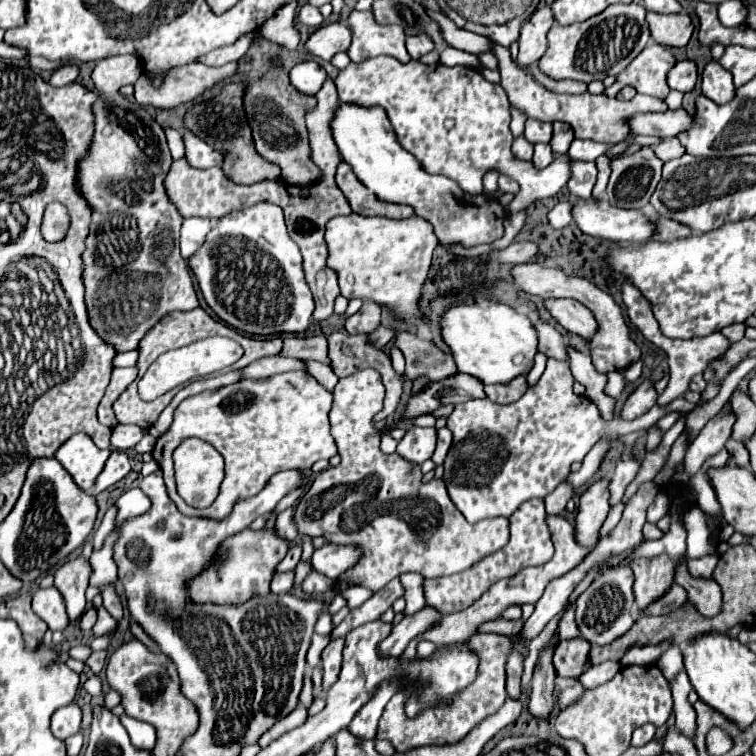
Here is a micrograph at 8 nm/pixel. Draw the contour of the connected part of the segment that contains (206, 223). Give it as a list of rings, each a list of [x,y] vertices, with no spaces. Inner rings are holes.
[[[200,217],[184,219],[182,231],[180,231],[180,249],[186,261],[204,245],[204,239],[210,229],[212,229],[210,219],[200,219]]]

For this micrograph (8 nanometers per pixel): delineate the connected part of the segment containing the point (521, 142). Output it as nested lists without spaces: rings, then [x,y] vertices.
[[[524,135],[516,137],[514,143],[512,143],[512,153],[514,153],[518,159],[528,159],[528,153],[532,153],[532,149],[534,149],[534,143],[526,141]]]

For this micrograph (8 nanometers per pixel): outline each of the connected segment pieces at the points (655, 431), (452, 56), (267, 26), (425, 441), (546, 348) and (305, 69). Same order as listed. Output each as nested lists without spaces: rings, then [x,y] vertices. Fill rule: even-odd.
[[[654,423],[654,425],[650,425],[648,435],[646,435],[646,449],[648,449],[648,451],[654,451],[654,449],[660,445],[662,435],[664,435],[664,431],[662,431],[662,429],[658,429],[658,427],[656,427],[656,423]]]
[[[450,46],[440,53],[439,61],[446,66],[462,65],[472,69],[480,69],[482,67],[476,55]]]
[[[292,1],[292,3],[286,3],[282,5],[262,27],[260,27],[260,33],[264,35],[264,39],[288,49],[288,51],[294,51],[298,49],[300,45],[300,35],[294,27],[294,13],[296,13],[296,7],[298,3]]]
[[[410,427],[404,435],[404,439],[398,443],[398,451],[402,457],[414,463],[424,463],[432,457],[436,447],[436,429],[422,429],[422,427]]]
[[[538,321],[536,331],[538,331],[538,339],[540,339],[540,353],[544,353],[546,357],[552,357],[552,359],[558,359],[558,361],[568,359],[566,339],[554,325]]]
[[[304,61],[298,63],[292,71],[290,71],[290,81],[292,85],[304,93],[304,95],[316,95],[320,91],[320,87],[324,85],[324,81],[328,79],[326,71],[316,63],[316,61]]]

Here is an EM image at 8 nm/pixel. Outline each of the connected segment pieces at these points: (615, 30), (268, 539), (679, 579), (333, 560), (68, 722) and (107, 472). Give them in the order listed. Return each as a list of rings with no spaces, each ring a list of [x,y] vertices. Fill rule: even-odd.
[[[614,3],[608,5],[602,13],[574,23],[574,25],[552,25],[548,31],[548,49],[540,59],[540,69],[552,79],[576,79],[576,81],[596,81],[624,71],[646,47],[650,39],[646,9],[642,5]]]
[[[244,529],[222,541],[210,565],[200,575],[186,581],[188,599],[198,605],[204,603],[240,605],[250,601],[252,597],[266,597],[270,593],[270,581],[276,571],[276,565],[284,559],[286,551],[288,551],[288,543],[280,539],[274,533],[274,529],[270,531]]]
[[[680,563],[676,567],[676,583],[688,591],[688,601],[696,607],[702,617],[714,617],[722,609],[722,591],[716,581],[692,579],[688,567]]]
[[[326,543],[320,549],[314,549],[312,569],[334,579],[338,577],[338,573],[344,573],[346,569],[350,569],[354,561],[358,561],[358,549],[350,549],[350,545],[344,547],[344,545]]]
[[[71,703],[54,711],[50,721],[50,730],[54,737],[65,741],[79,732],[81,723],[82,711],[77,703]]]
[[[112,449],[108,461],[106,461],[106,467],[104,471],[98,475],[98,481],[96,481],[96,487],[92,491],[92,495],[98,495],[100,491],[108,489],[110,485],[118,483],[122,477],[126,477],[130,471],[130,461],[128,461],[128,455],[124,451],[116,451]]]

